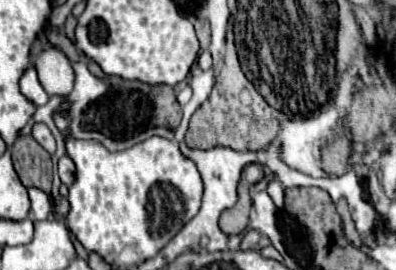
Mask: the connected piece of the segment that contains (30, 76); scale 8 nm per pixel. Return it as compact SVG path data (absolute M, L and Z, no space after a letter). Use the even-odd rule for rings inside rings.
M33 65L27 67L25 73L21 75L21 79L19 79L19 89L21 89L21 93L23 93L31 103L35 103L35 105L43 105L43 103L47 103L47 99L49 99L49 95L43 91L43 87L41 87L41 83L39 83L39 79L37 79L37 73L35 73L35 67L33 67Z

